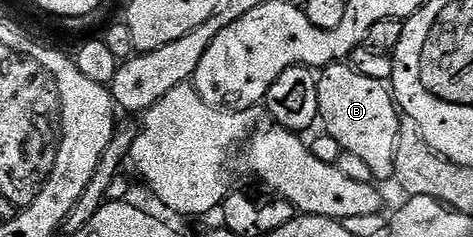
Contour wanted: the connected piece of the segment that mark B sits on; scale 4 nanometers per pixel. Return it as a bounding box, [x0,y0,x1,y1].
[318,64,402,178]

